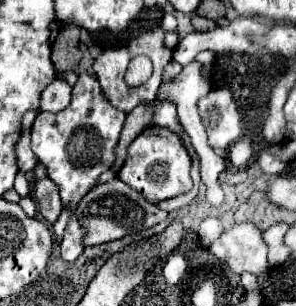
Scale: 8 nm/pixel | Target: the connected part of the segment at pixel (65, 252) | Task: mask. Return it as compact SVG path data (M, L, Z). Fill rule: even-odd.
M78 74L78 82L72 88L72 102L56 114L38 112L32 124L32 152L46 168L48 178L58 186L62 208L70 210L70 220L60 244L60 256L66 262L74 262L84 250L86 228L80 224L76 208L82 196L86 196L98 184L100 174L112 168L114 146L118 144L124 120L126 114L108 102L98 80L94 76Z

